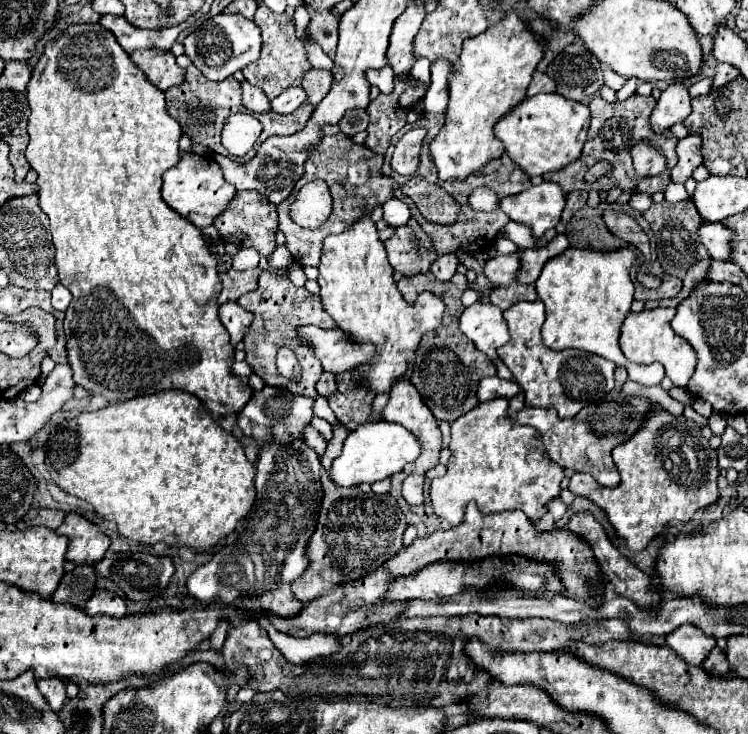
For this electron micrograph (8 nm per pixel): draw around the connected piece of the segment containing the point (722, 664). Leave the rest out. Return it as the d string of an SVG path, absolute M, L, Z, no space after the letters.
M714 647L708 657L702 663L704 671L708 671L710 675L726 675L728 673L728 663L724 661L724 653L720 647Z

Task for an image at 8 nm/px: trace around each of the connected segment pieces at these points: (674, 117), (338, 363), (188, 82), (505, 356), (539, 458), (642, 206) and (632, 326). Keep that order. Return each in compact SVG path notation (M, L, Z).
M674 81L668 89L662 91L654 111L652 111L652 117L650 117L650 123L652 123L652 129L656 133L664 131L664 129L670 129L674 123L683 122L688 117L688 111L690 111L690 93L688 93L688 81Z
M304 325L296 329L300 341L314 351L314 355L320 359L324 371L328 373L344 373L352 367L368 361L374 353L372 345L356 345L350 343L344 333L338 329L320 329L312 325Z
M190 65L186 69L186 79L182 85L176 85L166 91L166 107L168 107L168 113L182 125L184 133L192 137L194 143L206 145L210 151L222 153L228 157L230 157L230 153L220 143L220 133L222 133L224 121L228 115L232 115L236 111L242 111L242 113L248 111L242 105L240 83L234 77L228 77L228 79L216 83L216 81L206 79L194 65Z
M540 299L512 305L504 311L504 319L508 323L510 341L498 349L498 355L516 377L516 383L524 389L526 407L556 409L560 417L570 419L580 409L600 401L614 389L616 365L612 361L580 349L552 351L542 343L540 327L544 323L544 303Z
M508 399L478 403L452 423L450 463L444 477L430 481L430 499L434 513L450 525L462 523L466 505L476 501L486 515L520 509L532 521L546 513L546 503L560 495L564 469L548 459L540 433L532 427L518 425L508 415Z
M632 193L630 205L632 205L636 211L644 213L644 211L646 211L646 209L652 205L652 195L644 195L644 193Z
M660 307L660 309L644 309L640 313L630 311L622 323L622 335L620 335L620 349L624 353L624 357L632 363L638 365L650 365L654 361L660 361L666 369L666 375L672 379L672 383L676 387L686 387L694 367L696 367L696 353L694 349L680 337L674 333L674 329L670 327L670 321L674 317L674 309L670 307Z

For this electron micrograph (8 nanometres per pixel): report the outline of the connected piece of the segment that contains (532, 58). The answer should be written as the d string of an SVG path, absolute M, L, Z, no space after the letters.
M508 13L496 27L464 41L450 77L446 123L430 143L430 157L440 181L462 181L504 153L504 145L494 139L492 127L510 107L526 97L526 87L542 55L544 49L538 37L514 13Z

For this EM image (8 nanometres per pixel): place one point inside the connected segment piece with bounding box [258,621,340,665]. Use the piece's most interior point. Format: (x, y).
(297, 651)

